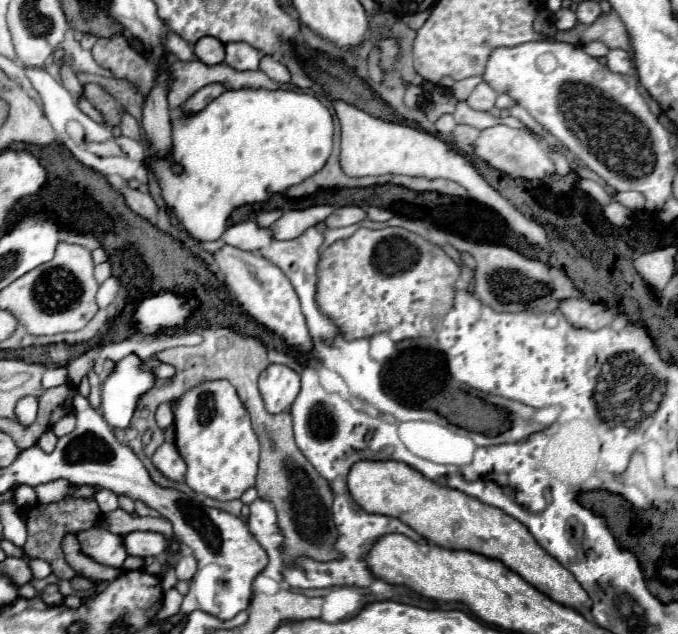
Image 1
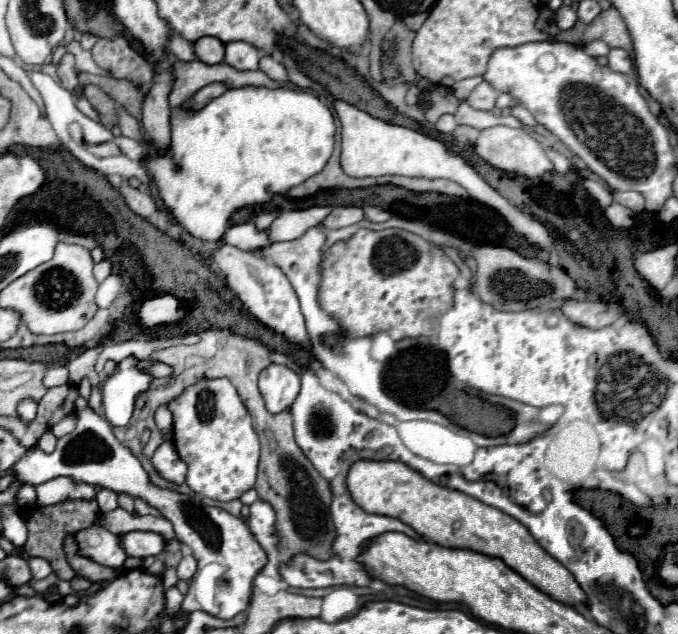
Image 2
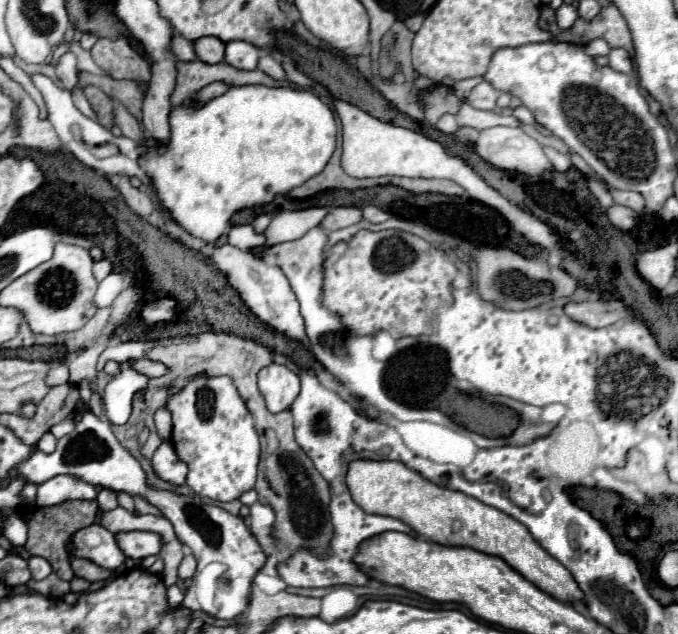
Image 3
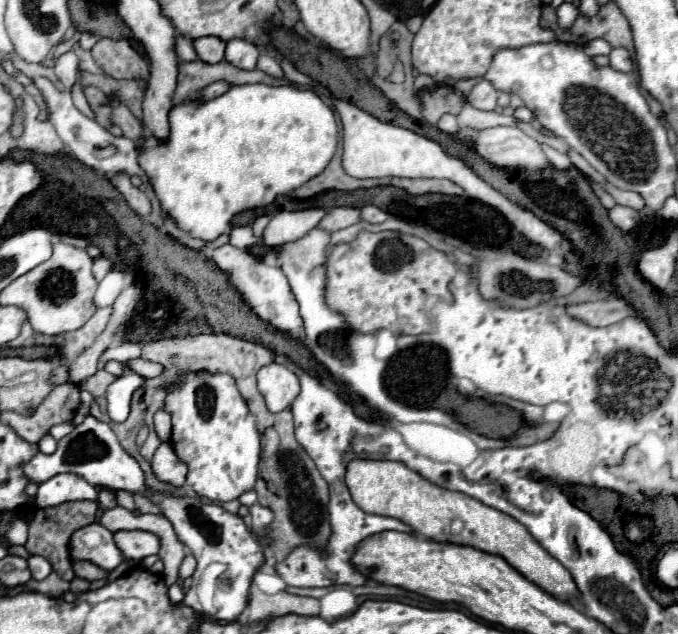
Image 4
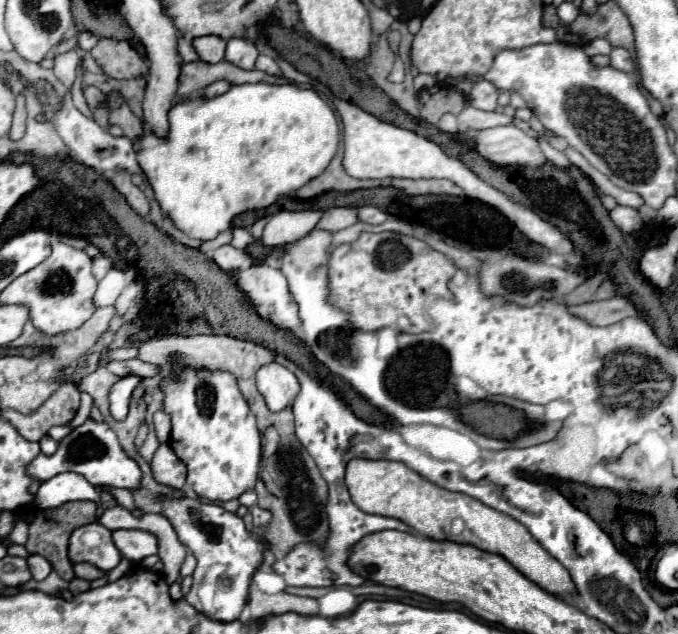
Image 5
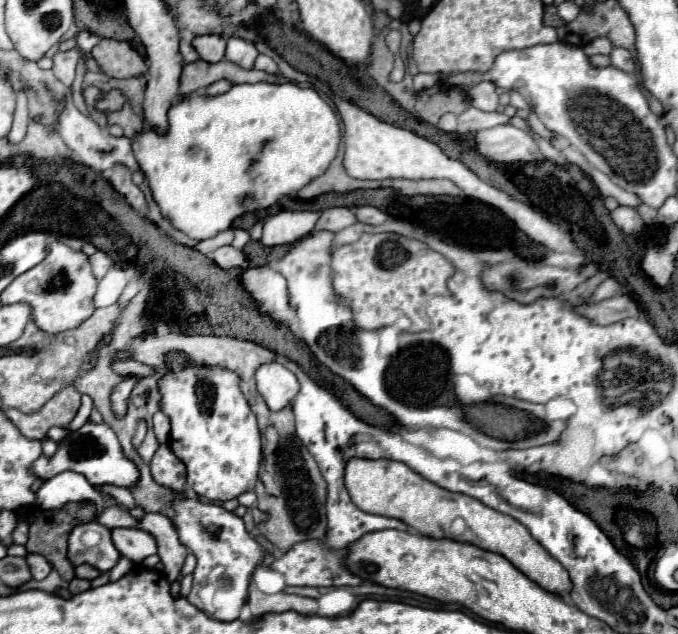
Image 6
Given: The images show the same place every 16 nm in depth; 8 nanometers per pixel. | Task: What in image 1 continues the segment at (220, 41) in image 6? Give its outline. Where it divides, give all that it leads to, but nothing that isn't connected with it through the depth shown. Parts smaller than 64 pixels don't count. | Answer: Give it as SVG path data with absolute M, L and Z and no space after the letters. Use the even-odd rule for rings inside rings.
M212 36L200 38L194 44L194 54L204 62L204 64L220 64L224 62L224 44Z

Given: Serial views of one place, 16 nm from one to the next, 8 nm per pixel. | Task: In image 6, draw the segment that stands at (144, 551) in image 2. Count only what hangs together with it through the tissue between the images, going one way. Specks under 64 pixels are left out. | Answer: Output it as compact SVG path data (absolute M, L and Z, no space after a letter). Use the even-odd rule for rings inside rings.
M114 528L112 542L120 554L128 556L134 564L142 564L144 558L156 554L156 540L138 528Z

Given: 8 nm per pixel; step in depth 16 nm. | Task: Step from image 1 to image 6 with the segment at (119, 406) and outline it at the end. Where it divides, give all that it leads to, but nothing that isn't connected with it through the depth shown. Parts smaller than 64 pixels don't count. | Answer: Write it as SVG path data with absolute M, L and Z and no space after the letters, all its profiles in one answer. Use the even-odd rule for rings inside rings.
M130 378L130 380L120 382L120 384L114 388L114 392L112 392L112 410L114 410L114 414L116 414L118 418L126 414L126 400L128 400L128 396L130 396L132 386L134 386L134 380Z

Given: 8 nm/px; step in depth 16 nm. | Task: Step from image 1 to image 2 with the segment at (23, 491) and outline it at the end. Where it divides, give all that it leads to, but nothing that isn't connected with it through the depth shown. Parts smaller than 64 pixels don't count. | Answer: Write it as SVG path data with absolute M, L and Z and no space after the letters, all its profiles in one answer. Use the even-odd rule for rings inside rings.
M23 485L18 491L18 506L33 505L36 503L36 488L32 485Z

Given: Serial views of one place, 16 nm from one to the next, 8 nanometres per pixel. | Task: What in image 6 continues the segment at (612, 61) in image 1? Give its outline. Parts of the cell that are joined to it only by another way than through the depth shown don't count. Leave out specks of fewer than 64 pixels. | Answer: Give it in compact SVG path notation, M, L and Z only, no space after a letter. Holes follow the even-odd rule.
M614 48L612 54L610 54L610 60L612 60L614 68L620 68L624 72L634 72L636 70L636 62L634 62L632 54L624 48Z

